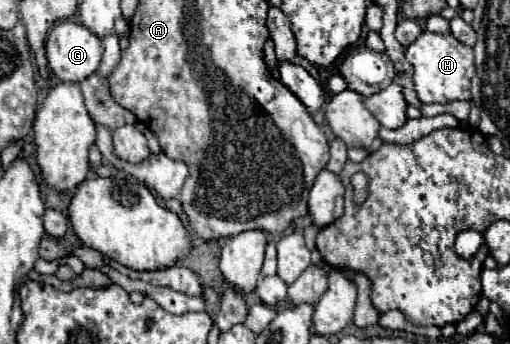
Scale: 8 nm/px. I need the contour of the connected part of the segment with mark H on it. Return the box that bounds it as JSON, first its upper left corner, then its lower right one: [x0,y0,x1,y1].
[405,32,475,104]

